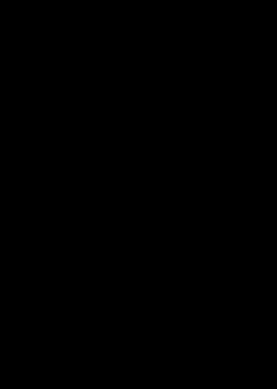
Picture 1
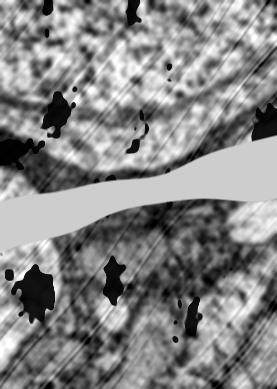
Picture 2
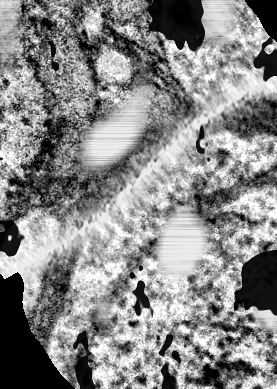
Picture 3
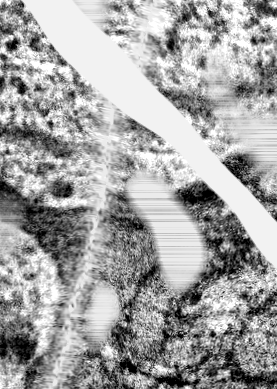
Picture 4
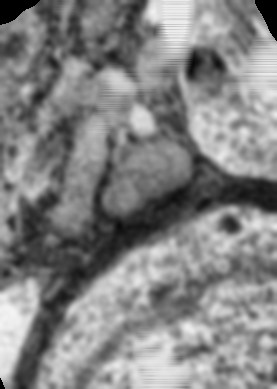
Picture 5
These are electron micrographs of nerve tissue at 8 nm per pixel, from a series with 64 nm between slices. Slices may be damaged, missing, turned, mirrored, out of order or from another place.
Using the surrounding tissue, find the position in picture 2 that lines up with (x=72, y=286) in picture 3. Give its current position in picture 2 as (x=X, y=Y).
(x=260, y=94)

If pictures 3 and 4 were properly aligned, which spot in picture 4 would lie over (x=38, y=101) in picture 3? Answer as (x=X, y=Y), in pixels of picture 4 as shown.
(x=179, y=330)

